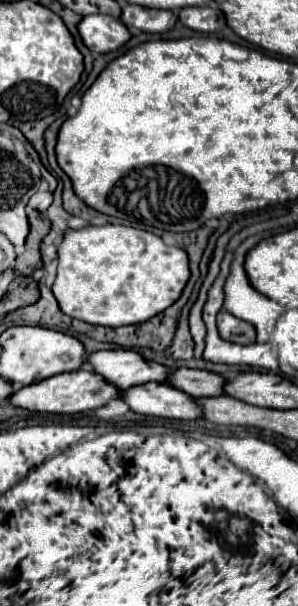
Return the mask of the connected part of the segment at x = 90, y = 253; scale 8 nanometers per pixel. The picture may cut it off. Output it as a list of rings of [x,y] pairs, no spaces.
[[[122,224],[86,226],[82,230],[72,230],[58,246],[58,256],[58,274],[52,292],[60,304],[60,310],[64,310],[64,314],[68,314],[70,318],[112,328],[140,324],[164,312],[182,296],[182,290],[190,278],[188,254],[182,248],[164,244],[162,238],[152,232]]]

